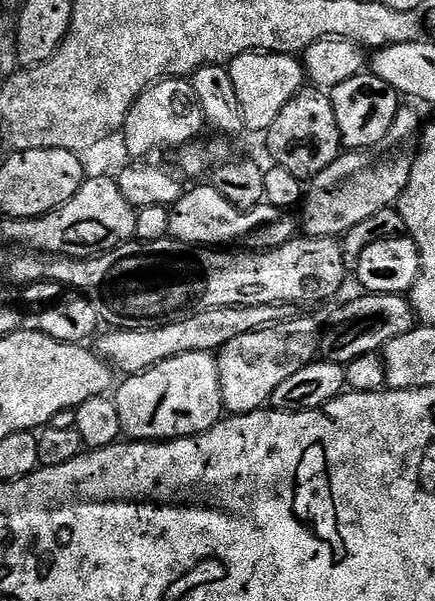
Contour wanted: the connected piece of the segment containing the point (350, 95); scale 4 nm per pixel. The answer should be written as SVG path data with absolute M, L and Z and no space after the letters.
M371 72L359 74L350 80L342 80L342 84L330 91L330 97L334 116L338 120L340 144L348 152L370 150L379 146L390 132L402 105L401 95L394 88L390 88L386 80L378 80L378 76Z

